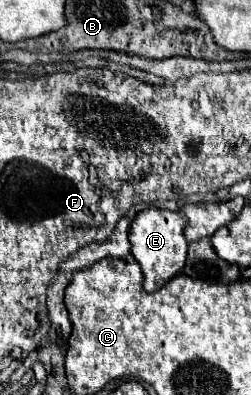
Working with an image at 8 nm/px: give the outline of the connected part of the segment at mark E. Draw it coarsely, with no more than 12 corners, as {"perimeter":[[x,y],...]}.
{"perimeter":[[146,209],[130,229],[144,291],[184,269],[186,217]]}

